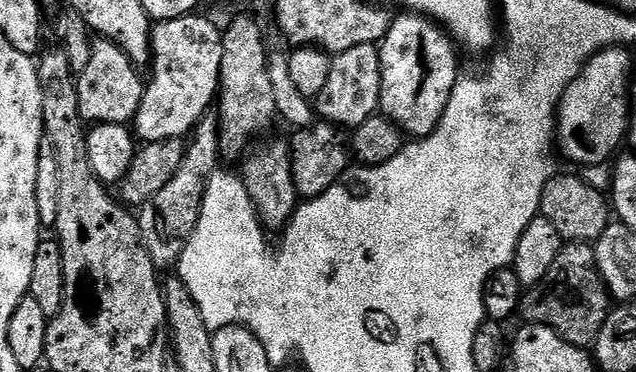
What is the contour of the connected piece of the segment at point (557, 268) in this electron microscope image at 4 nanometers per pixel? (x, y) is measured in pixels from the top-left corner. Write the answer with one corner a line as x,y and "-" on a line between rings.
589,243
562,244
547,275
543,275
537,286
524,294
519,310
528,324
551,327
567,343
582,347
592,346
610,312
610,293
597,270
594,246

